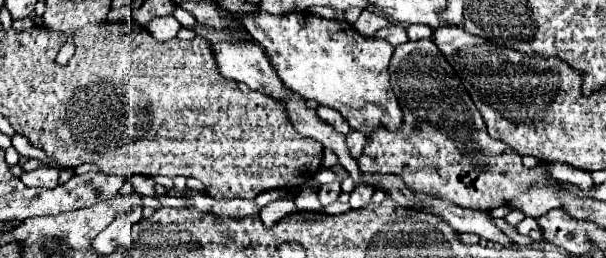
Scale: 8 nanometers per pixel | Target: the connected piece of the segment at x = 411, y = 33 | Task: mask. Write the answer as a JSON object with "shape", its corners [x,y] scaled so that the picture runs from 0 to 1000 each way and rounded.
{"shape":[[[672,101],[672,140],[675,155],[691,155],[691,147],[711,147],[715,116],[711,101]]]}

